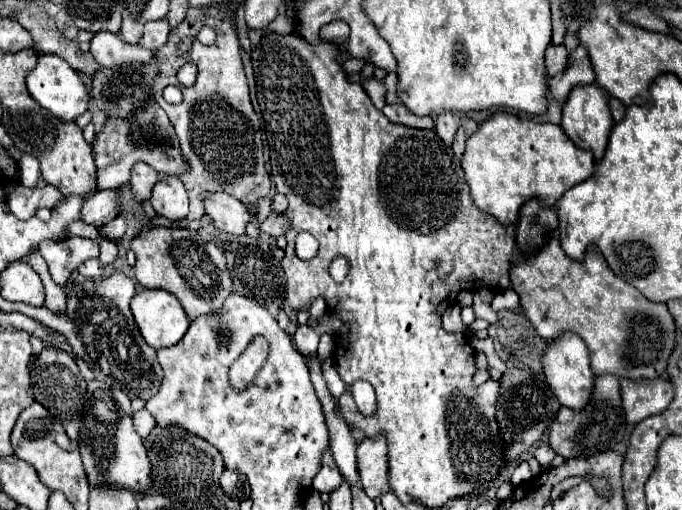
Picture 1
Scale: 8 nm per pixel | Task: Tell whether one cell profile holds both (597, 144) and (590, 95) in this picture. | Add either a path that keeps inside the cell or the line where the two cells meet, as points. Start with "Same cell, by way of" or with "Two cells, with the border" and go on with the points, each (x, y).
Same cell, by way of (601, 128)

